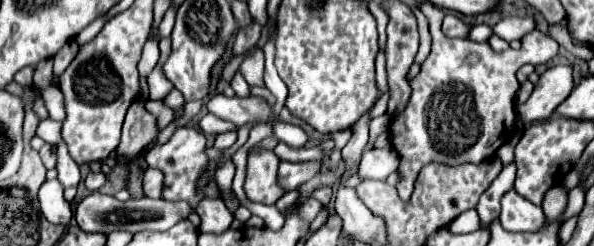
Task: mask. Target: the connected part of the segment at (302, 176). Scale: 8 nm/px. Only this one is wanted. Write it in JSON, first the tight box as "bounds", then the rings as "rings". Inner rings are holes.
{"bounds":[278,160,324,192],"rings":[[[313,160],[307,162],[283,161],[279,164],[278,178],[281,188],[285,192],[297,188],[299,184],[307,182],[319,174],[319,168],[324,164],[323,160]]]}

